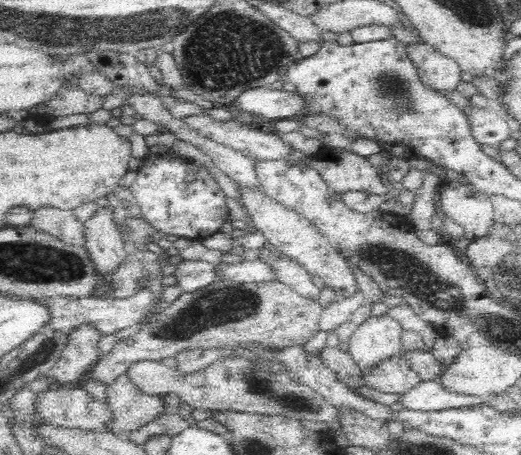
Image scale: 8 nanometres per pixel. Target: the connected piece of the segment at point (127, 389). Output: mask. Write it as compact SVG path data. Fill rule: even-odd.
M127 373L107 386L106 395L109 409L113 411L109 430L115 433L136 429L165 413L166 398L147 396L133 384Z

